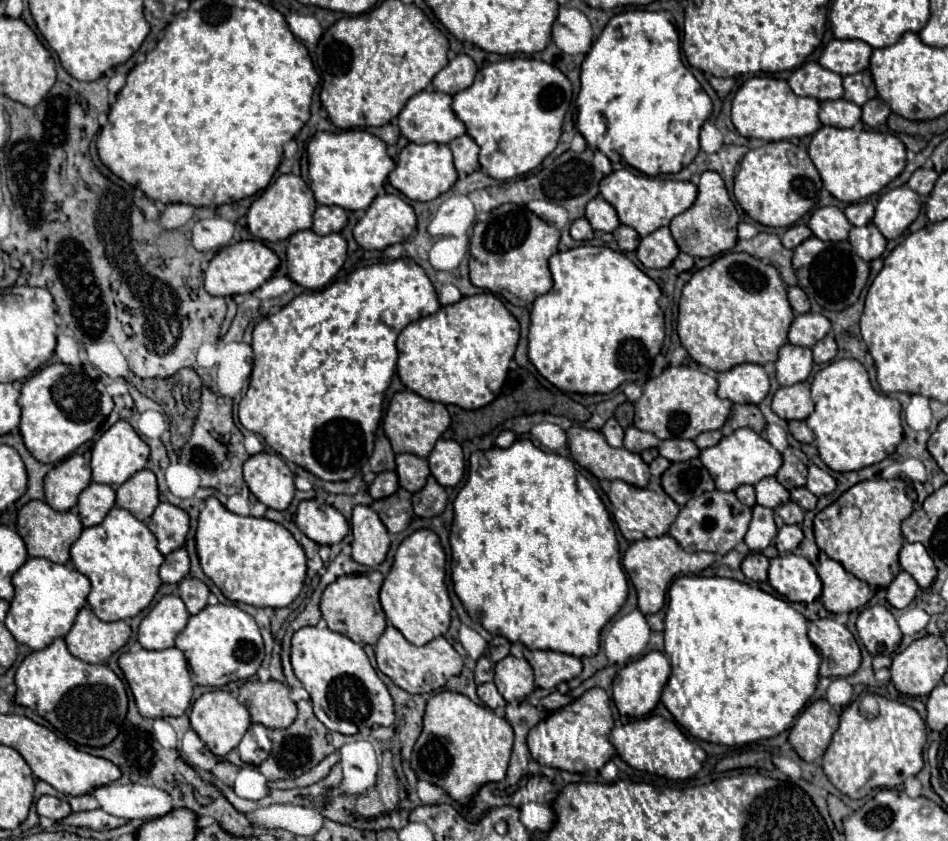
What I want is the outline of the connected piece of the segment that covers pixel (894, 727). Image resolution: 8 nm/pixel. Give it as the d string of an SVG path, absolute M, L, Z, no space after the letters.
M876 696L880 714L872 720L858 714L860 698L840 714L840 726L822 756L822 770L828 780L850 798L864 798L874 788L896 788L906 778L916 776L924 766L922 753L927 743L926 724L920 714L896 700Z

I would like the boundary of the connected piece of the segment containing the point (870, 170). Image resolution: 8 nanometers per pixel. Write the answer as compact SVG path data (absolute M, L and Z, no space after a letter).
M822 126L808 146L808 156L820 172L824 188L842 202L860 202L878 194L906 166L906 148L892 136L866 128L834 128Z

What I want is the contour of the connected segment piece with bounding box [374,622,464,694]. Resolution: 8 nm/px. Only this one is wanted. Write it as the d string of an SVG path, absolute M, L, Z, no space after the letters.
M390 622L384 634L380 636L380 640L376 642L374 650L376 650L380 672L384 672L396 686L400 686L402 690L410 694L430 694L442 688L448 682L448 678L458 676L458 672L462 672L462 666L464 666L462 658L458 656L458 652L450 646L450 642L444 636L434 638L424 646L414 646Z

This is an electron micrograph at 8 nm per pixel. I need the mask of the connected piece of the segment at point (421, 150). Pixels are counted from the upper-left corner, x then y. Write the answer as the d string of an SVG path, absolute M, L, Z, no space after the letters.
M408 144L402 148L396 168L388 174L388 182L400 190L410 200L430 202L440 194L448 192L450 186L456 182L456 168L452 164L452 152L446 144Z

